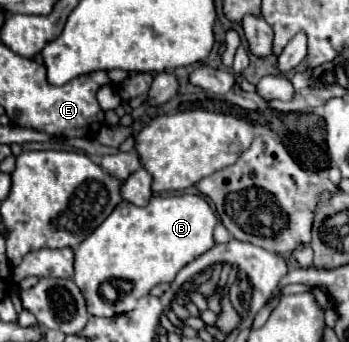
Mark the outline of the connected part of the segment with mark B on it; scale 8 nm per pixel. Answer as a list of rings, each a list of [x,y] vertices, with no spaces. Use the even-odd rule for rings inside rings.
[[[200,194],[182,196],[152,196],[148,206],[138,208],[130,202],[120,202],[116,210],[74,250],[74,282],[86,298],[86,308],[92,316],[114,316],[134,308],[136,300],[146,296],[156,284],[172,284],[176,274],[196,260],[200,254],[208,252],[214,242],[214,228],[218,224],[216,212]]]

